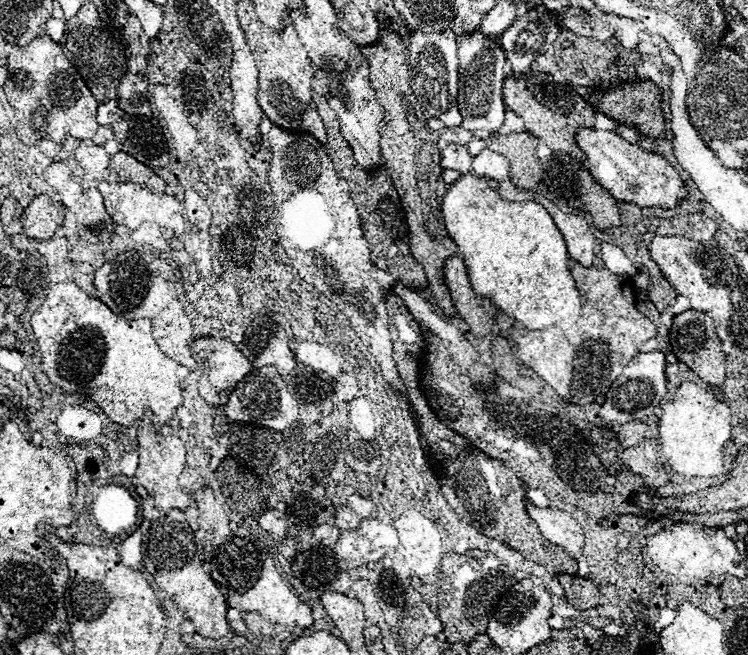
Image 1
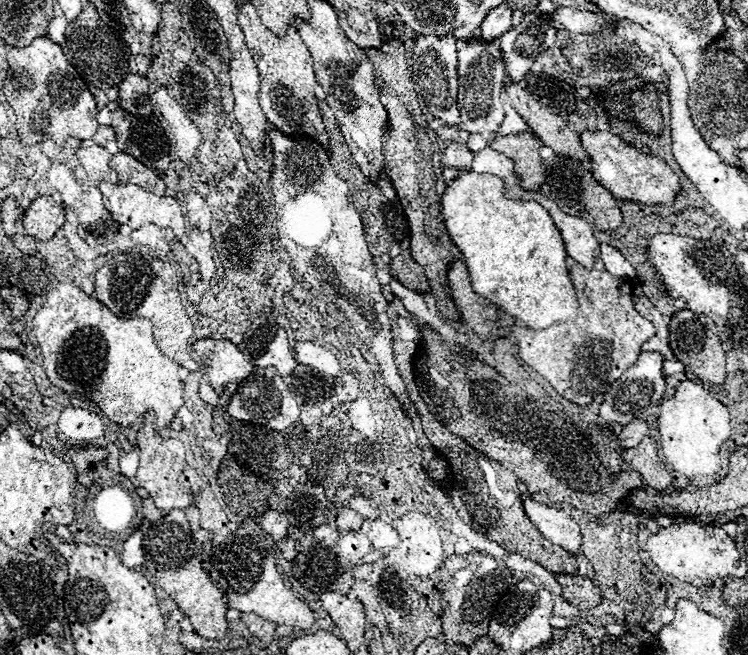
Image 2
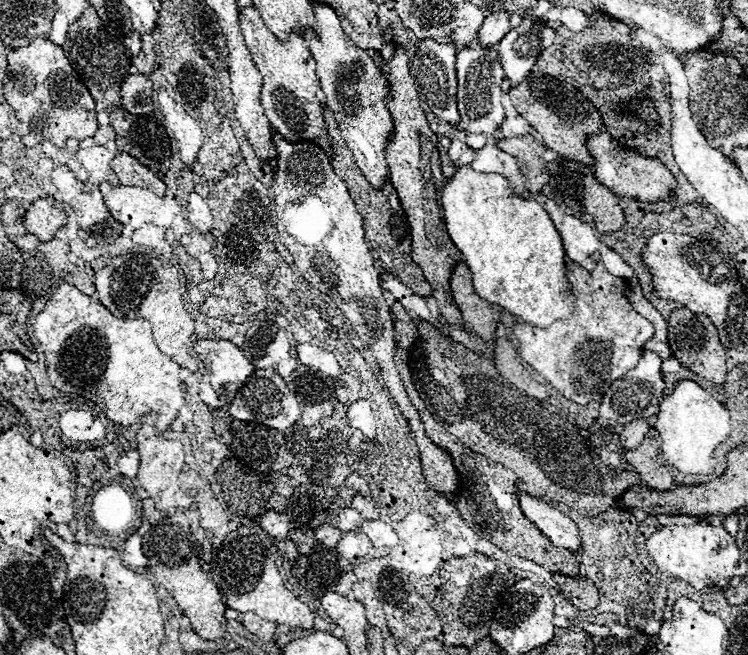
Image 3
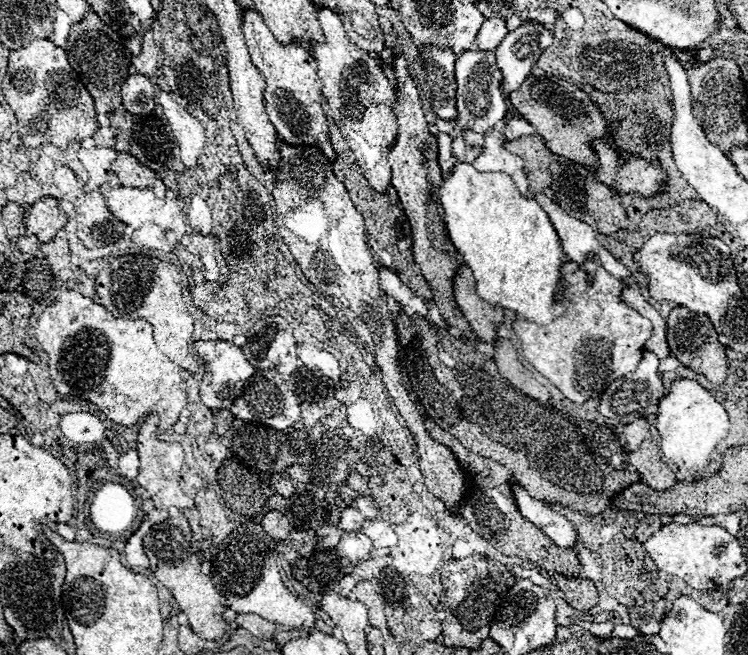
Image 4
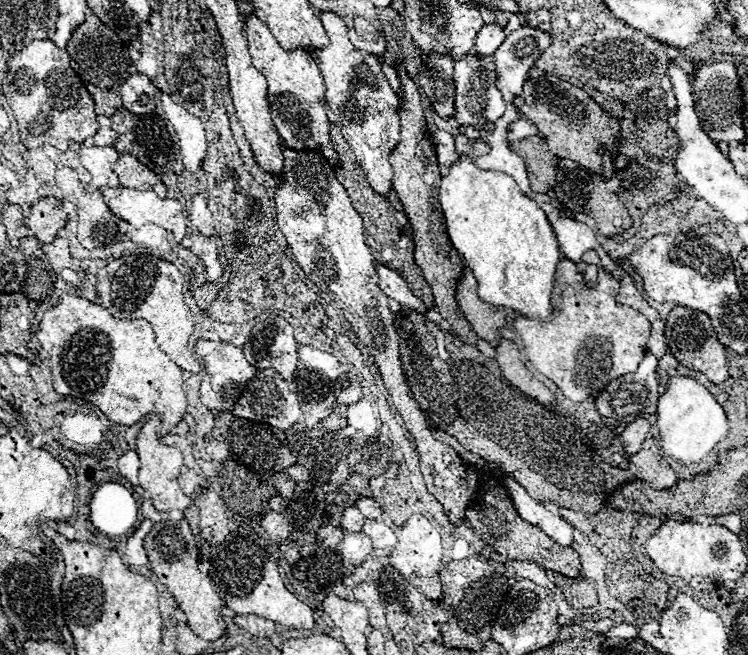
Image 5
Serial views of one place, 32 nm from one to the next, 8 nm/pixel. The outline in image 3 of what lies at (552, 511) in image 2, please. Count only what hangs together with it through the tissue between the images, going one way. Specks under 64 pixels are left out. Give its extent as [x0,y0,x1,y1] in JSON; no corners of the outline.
[518,490,580,552]

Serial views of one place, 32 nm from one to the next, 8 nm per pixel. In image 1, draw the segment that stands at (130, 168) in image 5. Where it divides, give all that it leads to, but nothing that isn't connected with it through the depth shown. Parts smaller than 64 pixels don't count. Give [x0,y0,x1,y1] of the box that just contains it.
[110,152,166,194]

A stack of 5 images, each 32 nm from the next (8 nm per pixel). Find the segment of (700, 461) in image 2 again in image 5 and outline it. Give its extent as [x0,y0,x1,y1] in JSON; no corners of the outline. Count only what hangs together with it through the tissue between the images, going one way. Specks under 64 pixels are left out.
[656,376,728,464]

